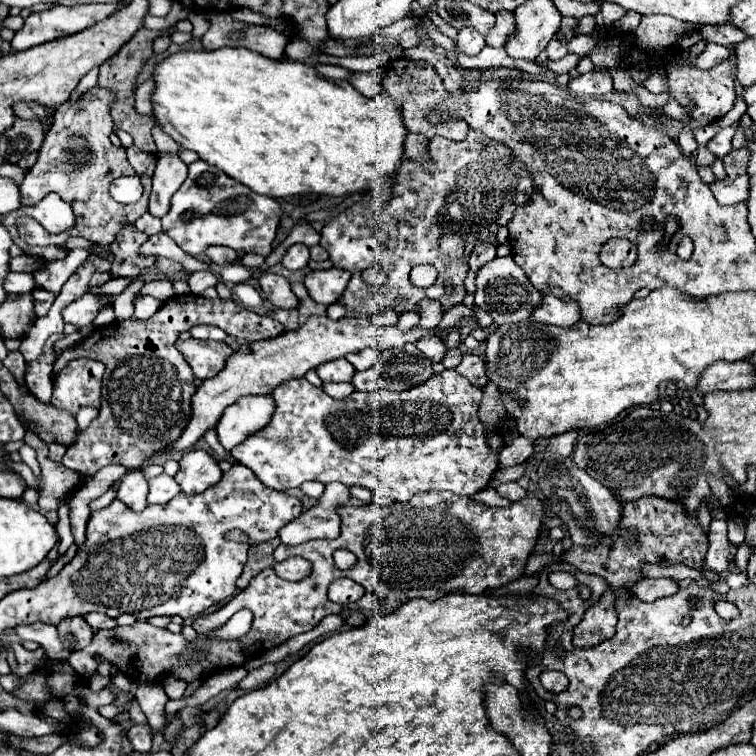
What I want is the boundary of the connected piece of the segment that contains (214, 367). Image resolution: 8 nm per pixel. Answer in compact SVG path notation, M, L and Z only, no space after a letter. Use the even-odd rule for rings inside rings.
M196 338L178 340L176 348L186 358L186 362L192 366L194 376L200 380L208 380L208 378L216 376L224 368L228 356L234 352L224 342L196 340Z

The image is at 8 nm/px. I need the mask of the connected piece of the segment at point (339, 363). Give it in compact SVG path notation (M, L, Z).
M336 358L326 364L320 364L316 372L322 378L322 382L350 382L356 370L350 368L346 358Z

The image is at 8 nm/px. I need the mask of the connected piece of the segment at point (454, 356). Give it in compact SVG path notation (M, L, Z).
M459 348L448 350L442 360L446 369L454 369L462 360L462 351Z

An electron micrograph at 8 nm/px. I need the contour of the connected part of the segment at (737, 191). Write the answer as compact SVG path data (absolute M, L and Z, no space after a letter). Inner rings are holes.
M742 174L734 180L726 178L726 180L718 180L714 184L710 184L712 194L716 196L716 200L720 200L720 204L738 204L738 202L746 202L750 196L750 176Z

